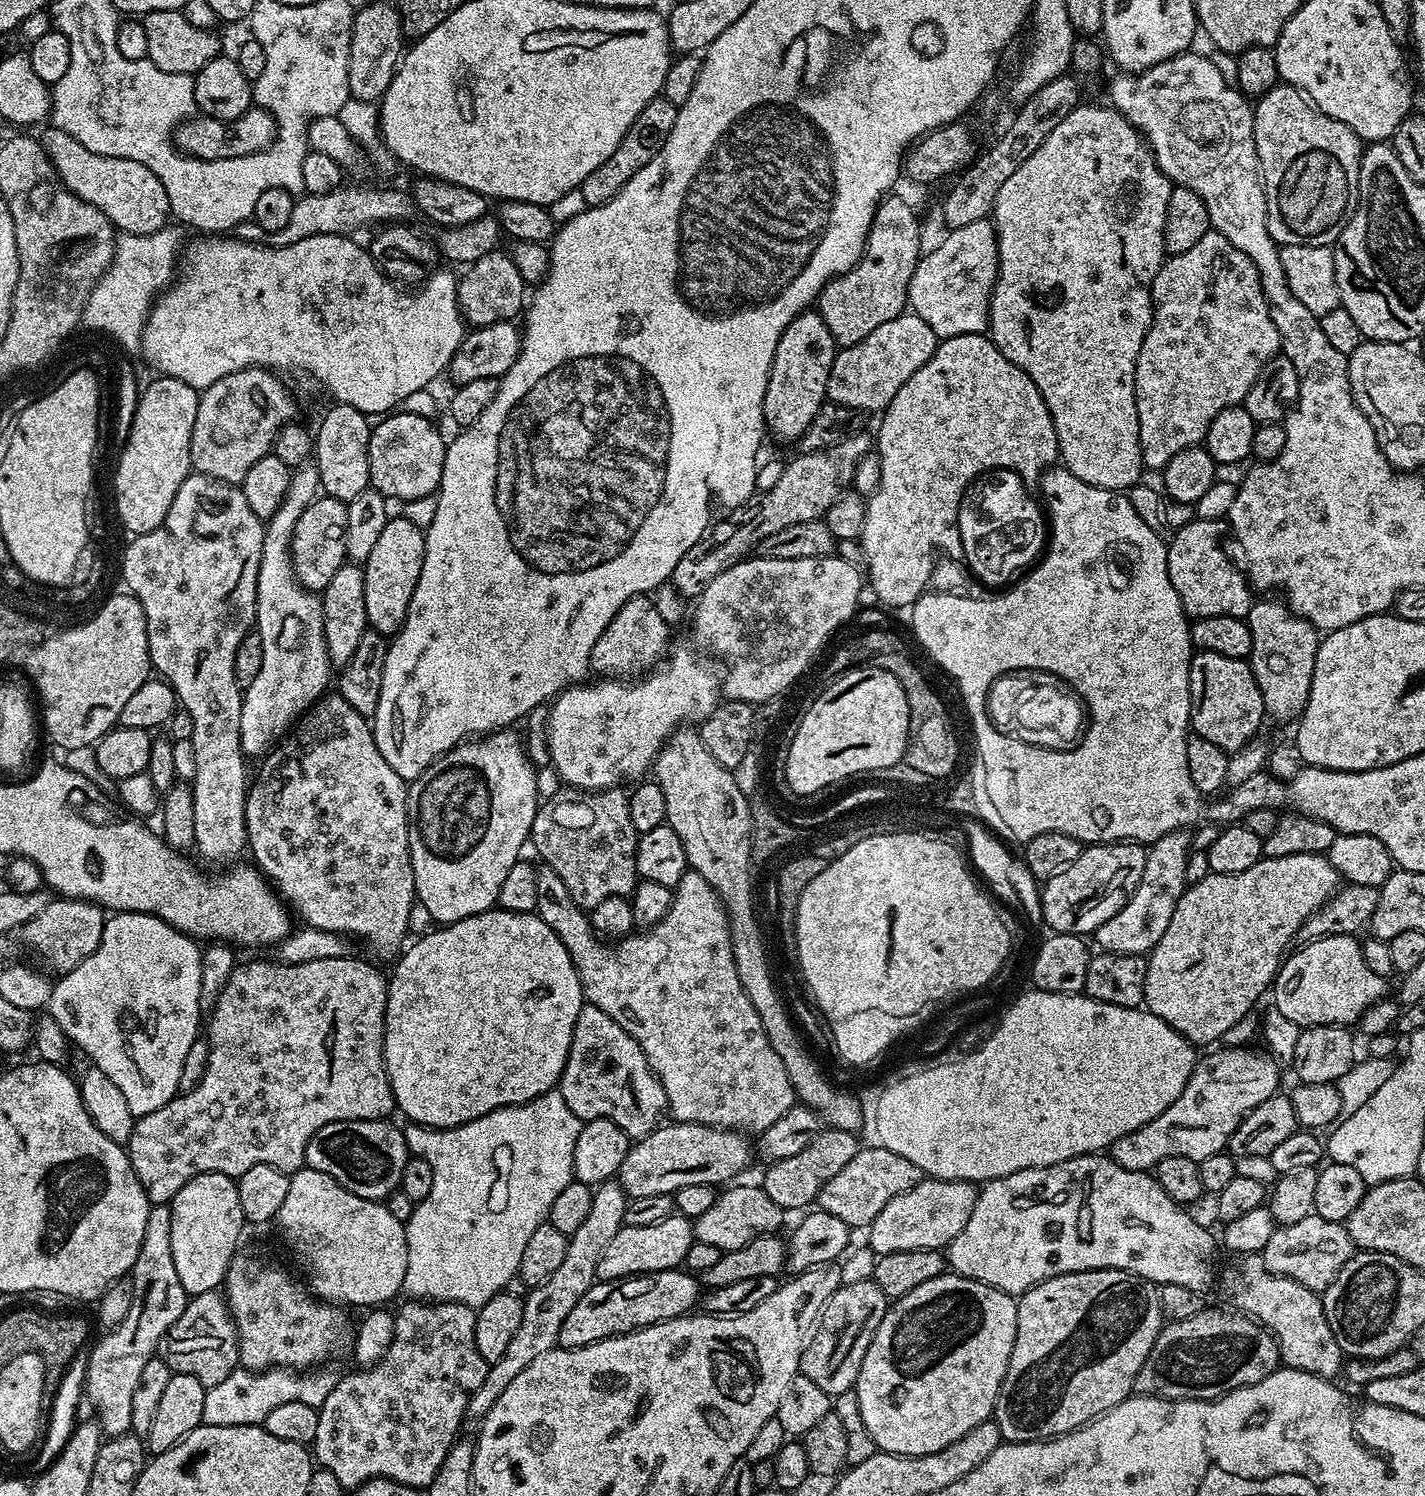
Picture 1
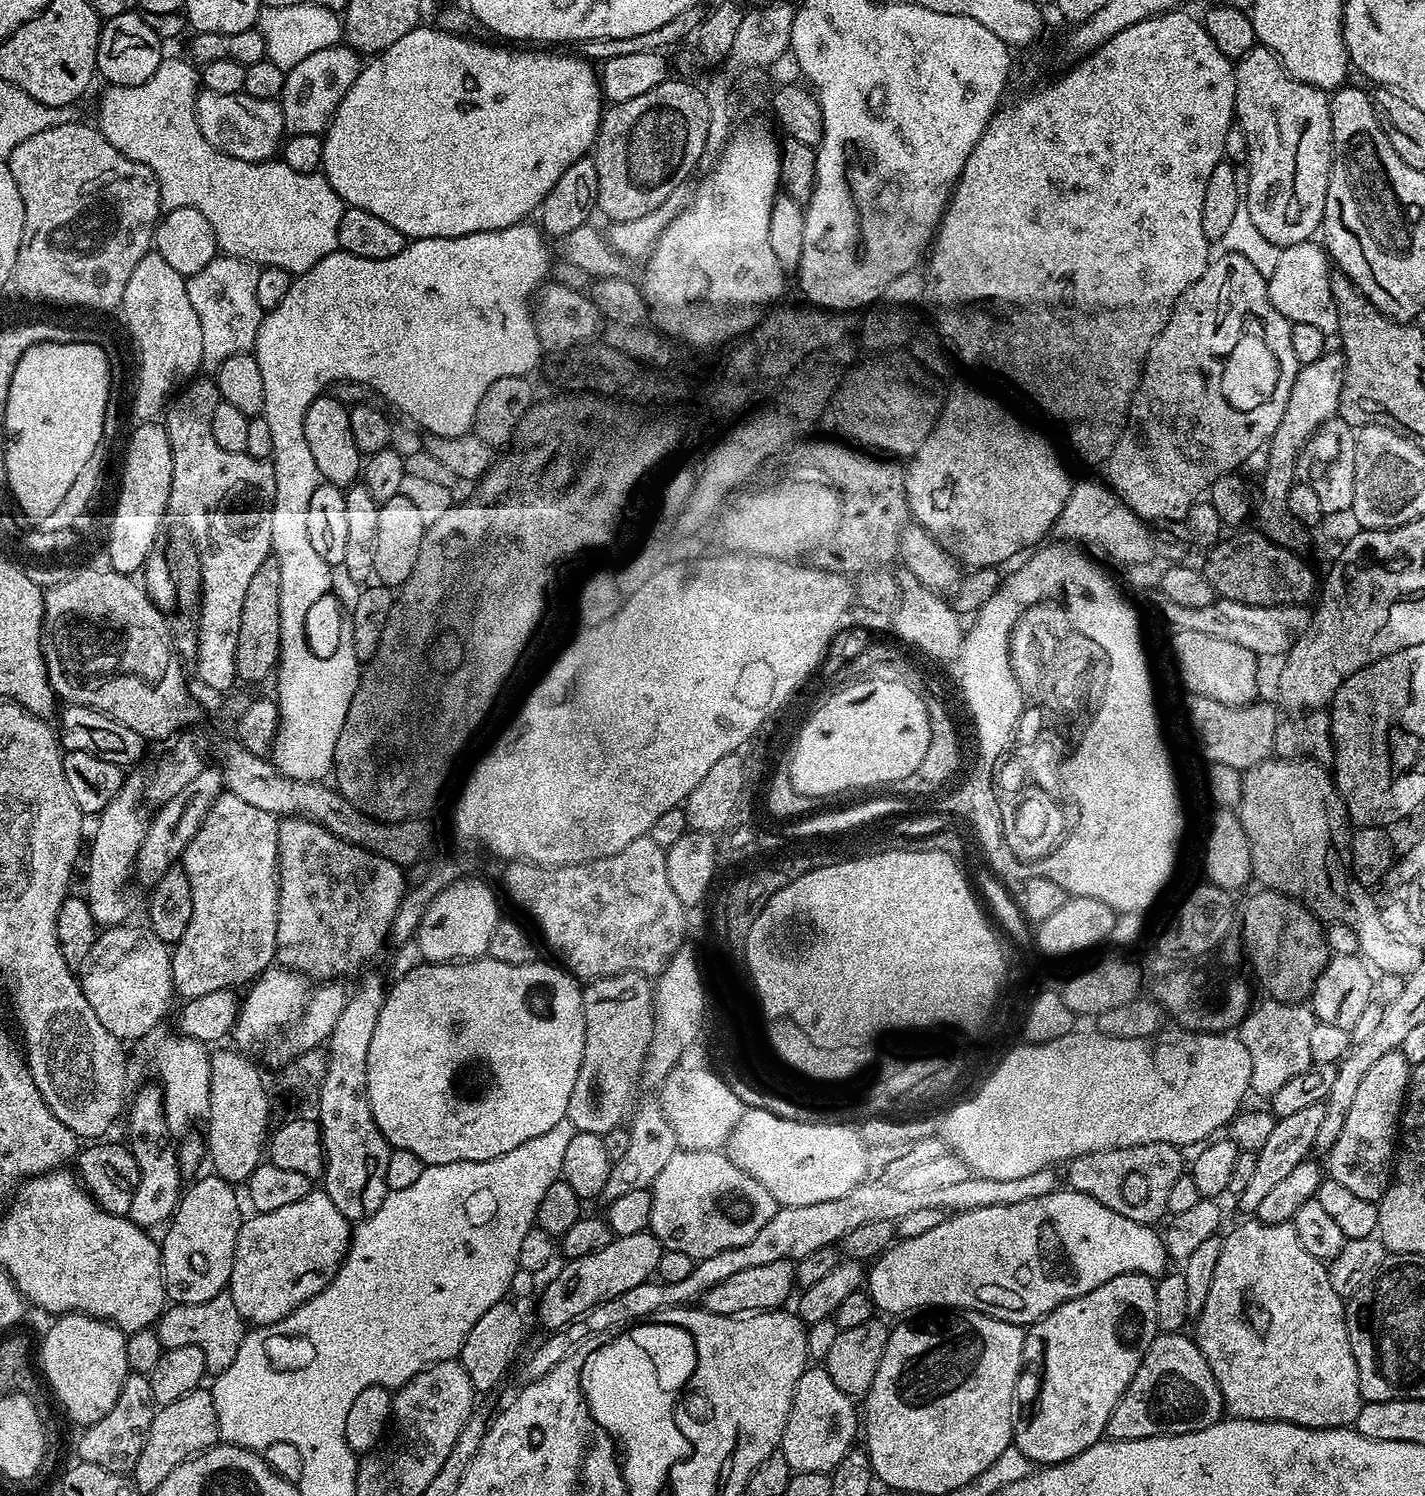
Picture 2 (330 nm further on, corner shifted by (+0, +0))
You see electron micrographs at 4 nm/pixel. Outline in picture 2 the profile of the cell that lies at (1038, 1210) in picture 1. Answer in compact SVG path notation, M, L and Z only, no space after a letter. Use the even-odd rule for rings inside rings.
M1057 1190L1051 1192L1046 1198L1034 1198L1034 1202L1018 1202L1018 1206L992 1206L982 1210L972 1210L951 1215L934 1230L922 1234L919 1238L900 1240L893 1243L892 1247L871 1265L866 1276L866 1291L872 1297L873 1305L884 1312L916 1312L919 1308L940 1308L936 1310L967 1310L981 1312L987 1316L993 1316L999 1320L1005 1320L1011 1324L1031 1326L1043 1316L1048 1316L1055 1308L1070 1302L1079 1296L1090 1294L1098 1286L1110 1282L1110 1278L1118 1278L1127 1272L1140 1272L1144 1276L1159 1277L1170 1264L1170 1257L1164 1250L1164 1242L1159 1231L1155 1227L1139 1224L1130 1218L1122 1218L1122 1214L1114 1214L1102 1202L1090 1198L1084 1192L1071 1190Z

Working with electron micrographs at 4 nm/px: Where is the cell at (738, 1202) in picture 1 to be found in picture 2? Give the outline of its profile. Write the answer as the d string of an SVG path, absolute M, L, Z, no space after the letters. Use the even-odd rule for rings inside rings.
M677 1150L670 1158L670 1162L666 1162L666 1167L662 1169L662 1174L658 1174L658 1178L652 1184L650 1191L652 1193L652 1205L650 1206L650 1222L648 1223L648 1227L652 1235L655 1236L656 1241L660 1243L661 1249L677 1252L683 1256L689 1256L693 1262L699 1262L706 1258L714 1258L716 1254L722 1254L728 1250L746 1246L756 1237L758 1230L762 1230L762 1226L766 1226L766 1222L770 1222L770 1218L774 1218L774 1214L778 1210L777 1202L766 1190L766 1186L754 1182L754 1178L750 1178L750 1174L738 1170L738 1166L734 1166L734 1162L730 1162L723 1151L686 1152Z

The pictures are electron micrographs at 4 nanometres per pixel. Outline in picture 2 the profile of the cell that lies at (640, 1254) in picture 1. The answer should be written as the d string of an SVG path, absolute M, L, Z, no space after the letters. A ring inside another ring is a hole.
M647 1231L613 1239L606 1250L598 1250L598 1254L567 1261L563 1265L565 1268L545 1288L543 1285L539 1293L541 1322L548 1330L563 1330L587 1316L599 1304L634 1290L634 1286L649 1283L656 1276L661 1255L660 1243L651 1231Z

